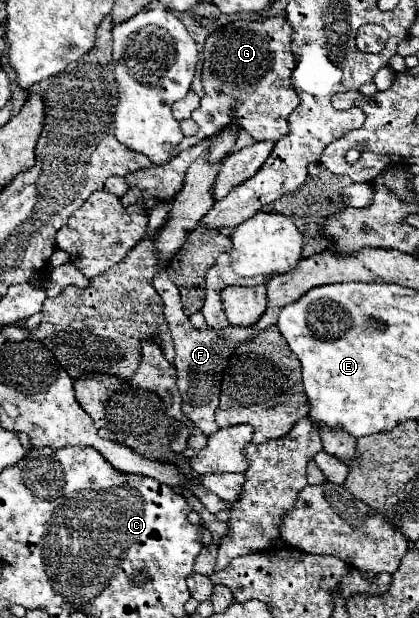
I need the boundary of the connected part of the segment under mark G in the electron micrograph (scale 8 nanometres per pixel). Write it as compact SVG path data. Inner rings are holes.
M268 17L264 21L236 19L226 27L216 29L206 39L202 51L202 87L206 95L200 99L196 113L192 113L198 131L196 135L182 139L178 153L216 135L230 123L232 115L238 119L238 125L254 137L254 141L278 141L284 137L288 133L288 115L300 105L290 81L296 65L290 45L292 27L284 17Z

